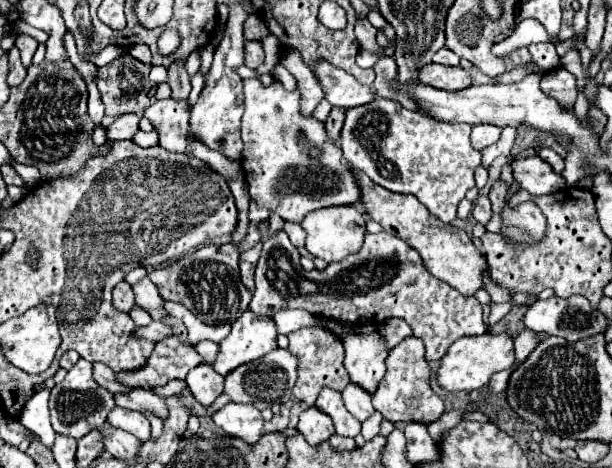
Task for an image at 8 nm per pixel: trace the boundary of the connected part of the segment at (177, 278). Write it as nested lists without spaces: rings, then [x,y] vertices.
[[[242,179],[230,183],[232,195],[236,199],[238,207],[238,227],[232,233],[232,241],[226,245],[212,245],[212,247],[200,247],[188,255],[184,255],[180,261],[152,271],[148,277],[158,287],[160,295],[166,301],[182,303],[186,309],[190,309],[200,321],[206,325],[224,325],[236,321],[246,309],[252,299],[252,293],[242,285],[240,273],[238,273],[238,243],[248,233],[248,205],[250,197],[246,191],[246,183]]]

